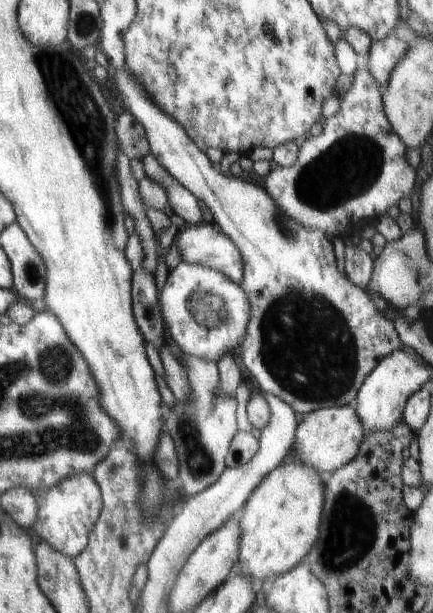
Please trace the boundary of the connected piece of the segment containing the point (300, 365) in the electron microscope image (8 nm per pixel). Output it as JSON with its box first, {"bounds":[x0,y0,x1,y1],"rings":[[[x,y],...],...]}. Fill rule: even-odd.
{"bounds":[112,70,402,414],"rings":[[[112,70],[116,91],[123,98],[128,112],[144,127],[151,153],[174,180],[187,188],[197,200],[205,202],[212,212],[214,225],[234,242],[243,262],[243,277],[239,284],[249,298],[249,321],[239,346],[242,364],[247,367],[266,394],[276,395],[288,403],[295,414],[356,404],[357,392],[365,378],[390,353],[402,348],[395,324],[376,310],[367,292],[342,275],[335,264],[333,244],[321,230],[299,225],[287,217],[263,186],[242,176],[223,175],[211,165],[211,160],[174,119],[159,109],[145,94],[138,80],[126,71]]]}

